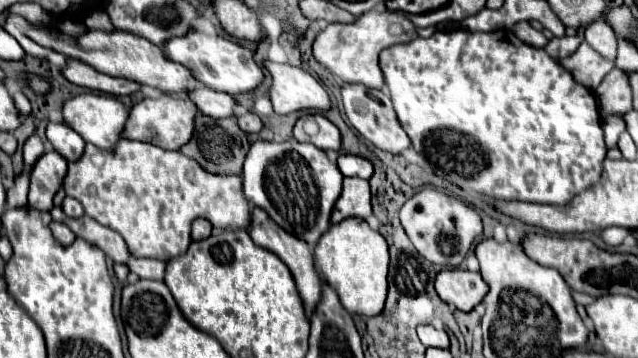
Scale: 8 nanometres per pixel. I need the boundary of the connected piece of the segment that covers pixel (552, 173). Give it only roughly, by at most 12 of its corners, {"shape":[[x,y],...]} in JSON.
{"shape":[[510,30],[380,52],[442,180],[568,204],[606,158],[594,94]]}

